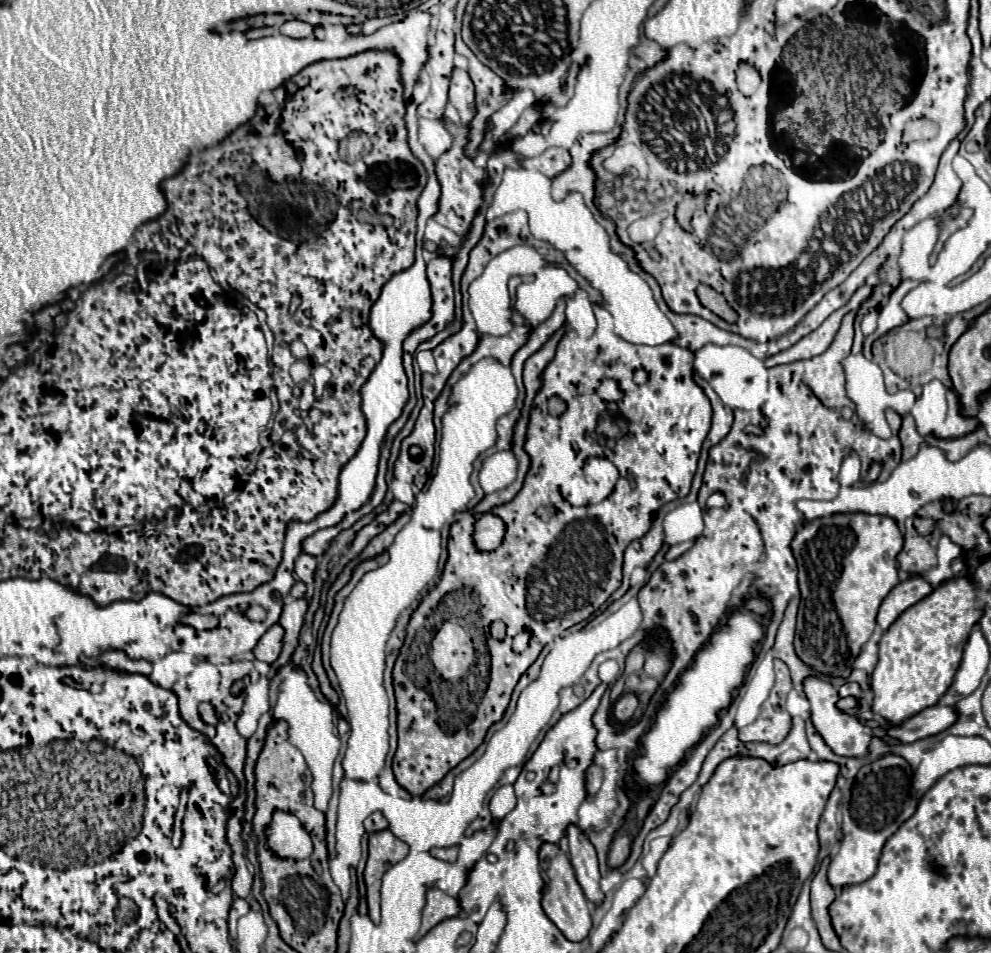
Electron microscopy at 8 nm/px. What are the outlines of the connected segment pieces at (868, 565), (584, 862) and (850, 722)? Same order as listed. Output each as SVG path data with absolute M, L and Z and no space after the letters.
M842 512L824 518L804 522L790 542L790 550L798 564L800 584L800 610L794 648L796 654L812 666L816 672L848 678L852 672L852 660L858 656L862 644L870 638L876 626L876 614L880 602L900 582L896 568L896 554L902 550L904 536L898 524L890 516L864 514L864 512Z
M572 824L566 830L568 842L570 842L570 860L576 870L578 884L582 886L586 898L594 904L600 904L604 894L600 892L600 872L598 872L598 860L596 850L586 834L580 834L580 826Z
M808 676L804 678L804 694L810 702L810 720L814 724L814 728L818 730L818 734L824 738L824 742L836 752L836 754L842 754L842 756L854 756L854 758L862 758L866 756L868 752L868 744L870 744L870 734L868 730L856 720L856 716L850 716L846 712L840 712L836 708L836 700L840 698L836 688L818 678L818 676Z

